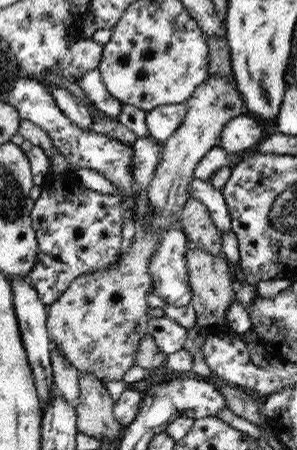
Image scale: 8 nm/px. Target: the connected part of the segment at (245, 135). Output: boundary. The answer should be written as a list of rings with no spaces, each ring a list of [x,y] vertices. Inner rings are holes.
[[[242,113],[225,125],[220,136],[219,147],[224,147],[232,156],[247,148],[257,146],[267,138],[267,125],[259,118]]]

